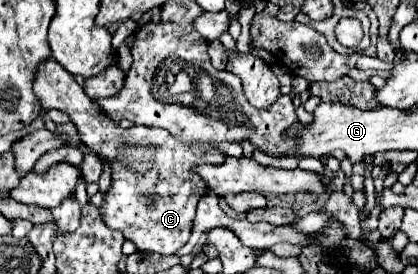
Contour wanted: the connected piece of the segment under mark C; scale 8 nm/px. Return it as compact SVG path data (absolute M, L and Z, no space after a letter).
M53 59L39 67L33 91L43 109L59 109L67 113L77 127L81 137L79 141L95 151L101 161L109 161L111 187L99 209L105 225L121 231L125 239L137 247L137 251L173 255L181 249L189 241L197 203L209 193L207 183L193 171L193 167L203 163L221 165L225 163L225 153L211 145L185 147L165 129L157 127L133 125L131 129L121 129L101 111L95 99L85 95L73 75L69 75L69 71Z

